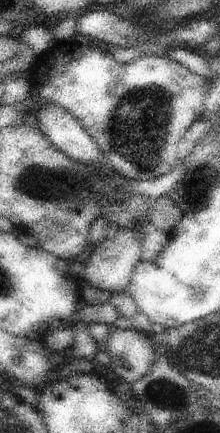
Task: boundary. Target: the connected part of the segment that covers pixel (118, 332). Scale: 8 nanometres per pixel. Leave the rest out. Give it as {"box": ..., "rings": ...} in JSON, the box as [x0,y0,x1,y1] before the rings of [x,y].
{"box":[106,328,163,385],"rings":[[[113,328],[109,338],[106,350],[112,358],[112,372],[132,385],[148,374],[163,351],[154,344],[150,335],[135,328]]]}

